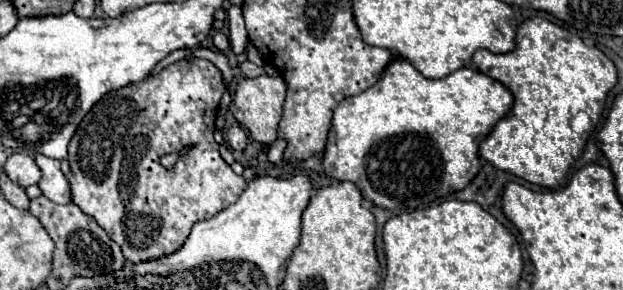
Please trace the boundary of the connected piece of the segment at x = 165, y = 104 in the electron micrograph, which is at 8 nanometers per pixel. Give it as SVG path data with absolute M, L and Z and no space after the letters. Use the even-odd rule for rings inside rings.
M182 59L168 65L152 79L110 91L78 125L68 145L72 201L120 245L126 261L138 263L170 255L176 247L182 247L196 221L214 217L224 207L232 205L247 187L248 182L242 181L242 177L224 163L218 153L220 145L214 141L214 119L224 89L222 75L210 61ZM182 149L188 151L178 159L174 169L164 169L158 163L160 155L178 153Z

